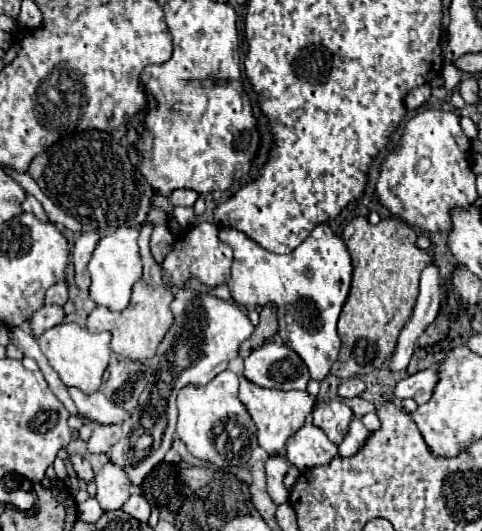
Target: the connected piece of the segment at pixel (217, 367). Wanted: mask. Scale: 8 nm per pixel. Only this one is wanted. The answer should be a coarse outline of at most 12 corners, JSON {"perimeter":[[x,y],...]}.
{"perimeter":[[172,289],[176,321],[110,461],[132,485],[164,459],[178,389],[204,385],[254,331],[234,301]]}

